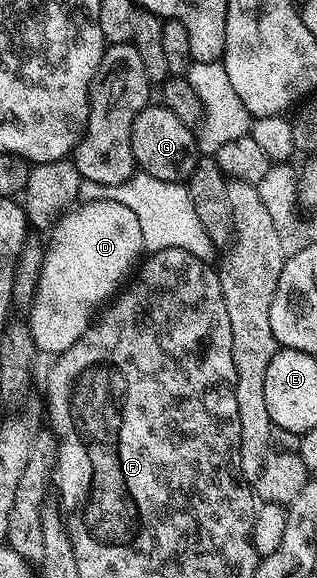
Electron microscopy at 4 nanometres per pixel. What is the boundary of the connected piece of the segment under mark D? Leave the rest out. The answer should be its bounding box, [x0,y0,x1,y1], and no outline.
[28,202,144,354]

